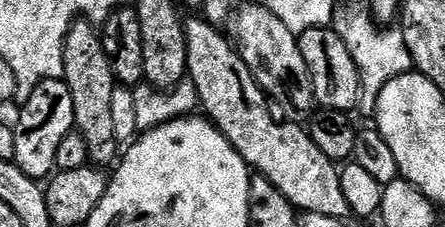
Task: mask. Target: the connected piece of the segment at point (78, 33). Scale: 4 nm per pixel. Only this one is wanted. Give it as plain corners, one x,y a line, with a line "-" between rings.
77,18
68,31
64,42
64,80
66,85
70,85
70,94
74,96
75,130
80,131
86,141
89,160
104,169
107,163
115,164
122,151
118,137
114,137
112,119
112,98
118,82
111,68
110,57
103,48
101,32
97,28
95,31
87,22
91,23
87,18

